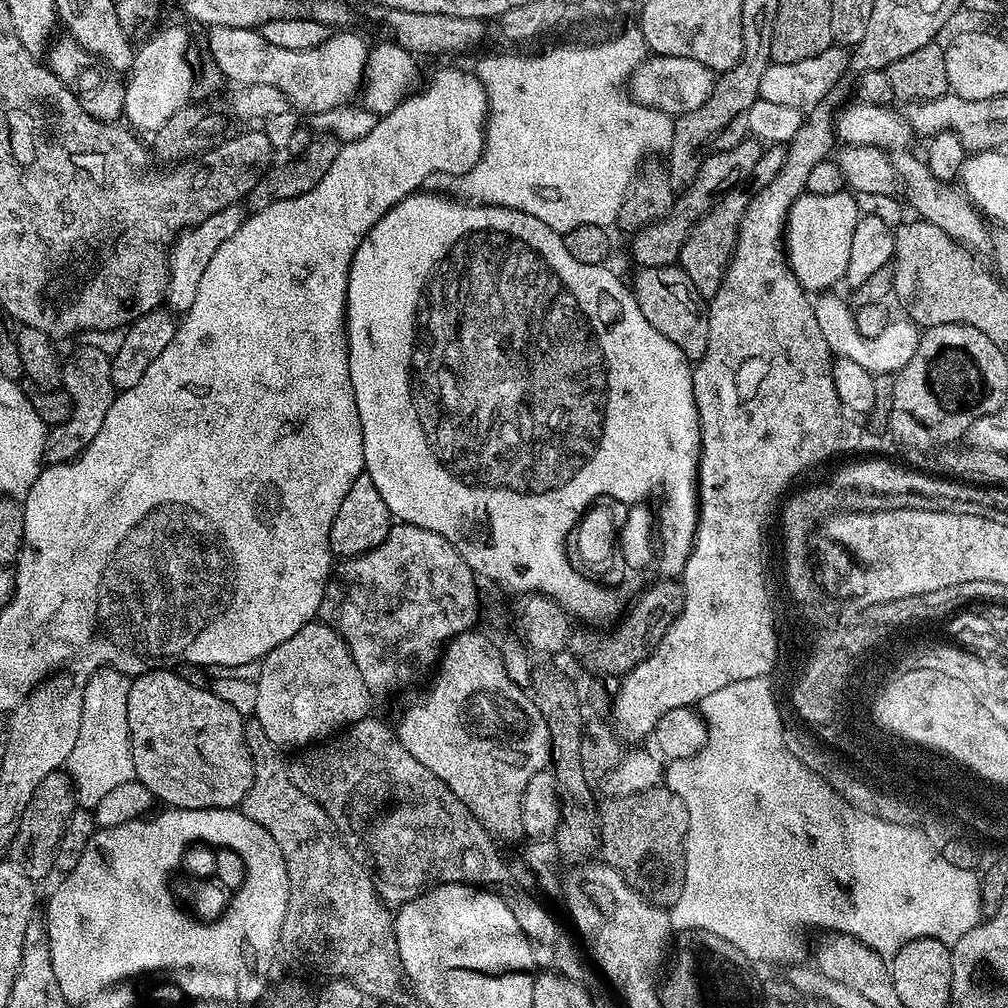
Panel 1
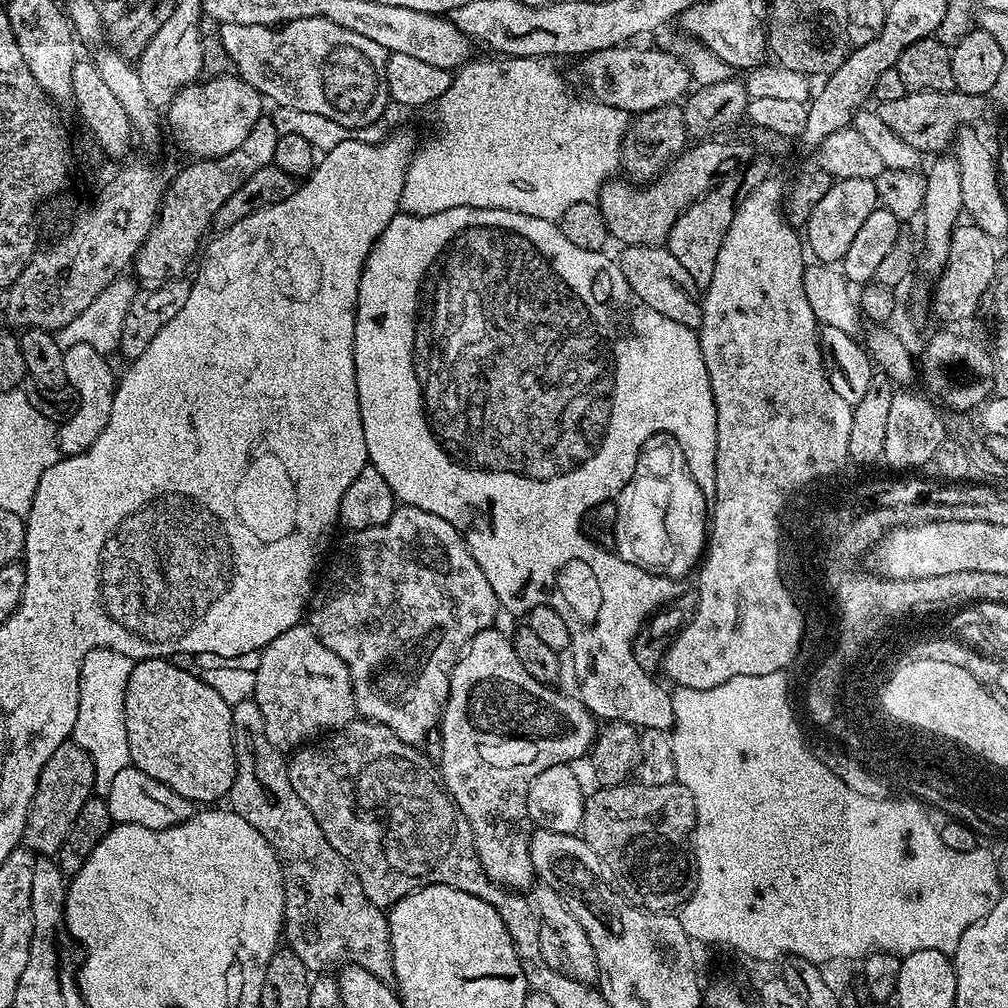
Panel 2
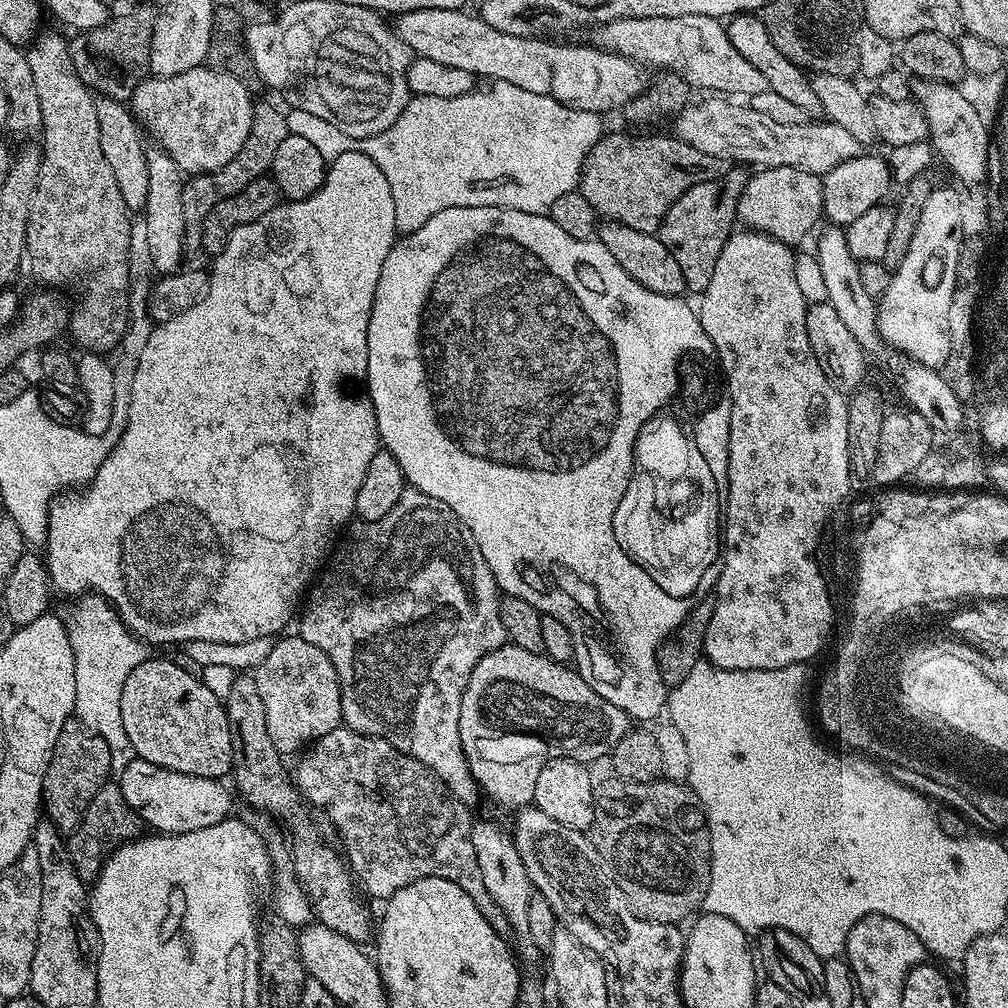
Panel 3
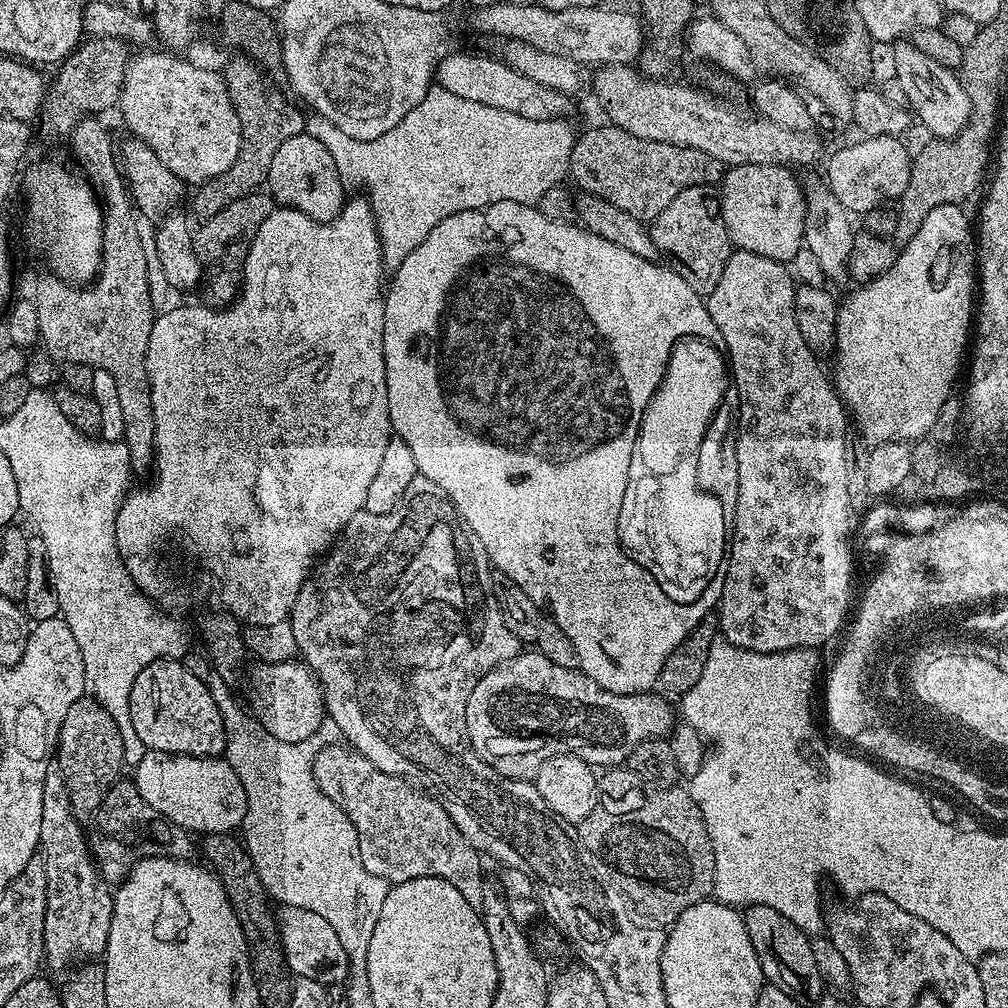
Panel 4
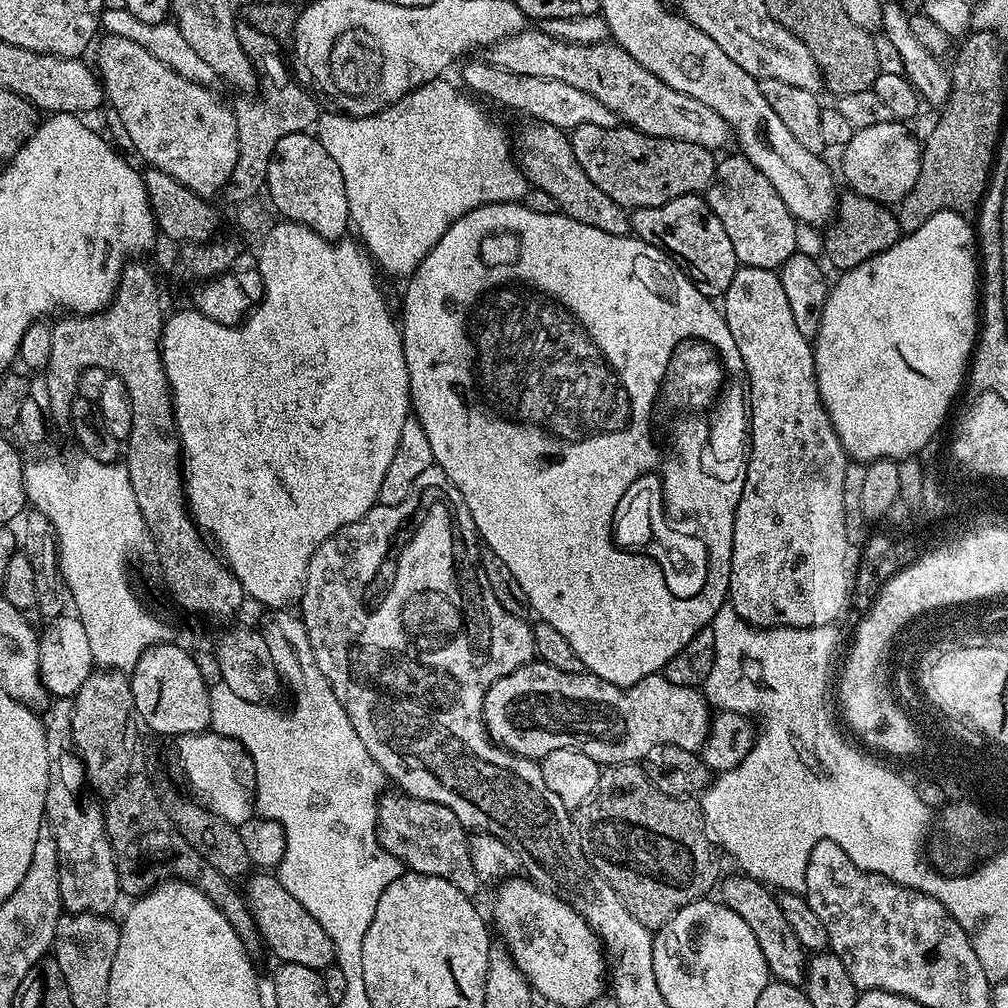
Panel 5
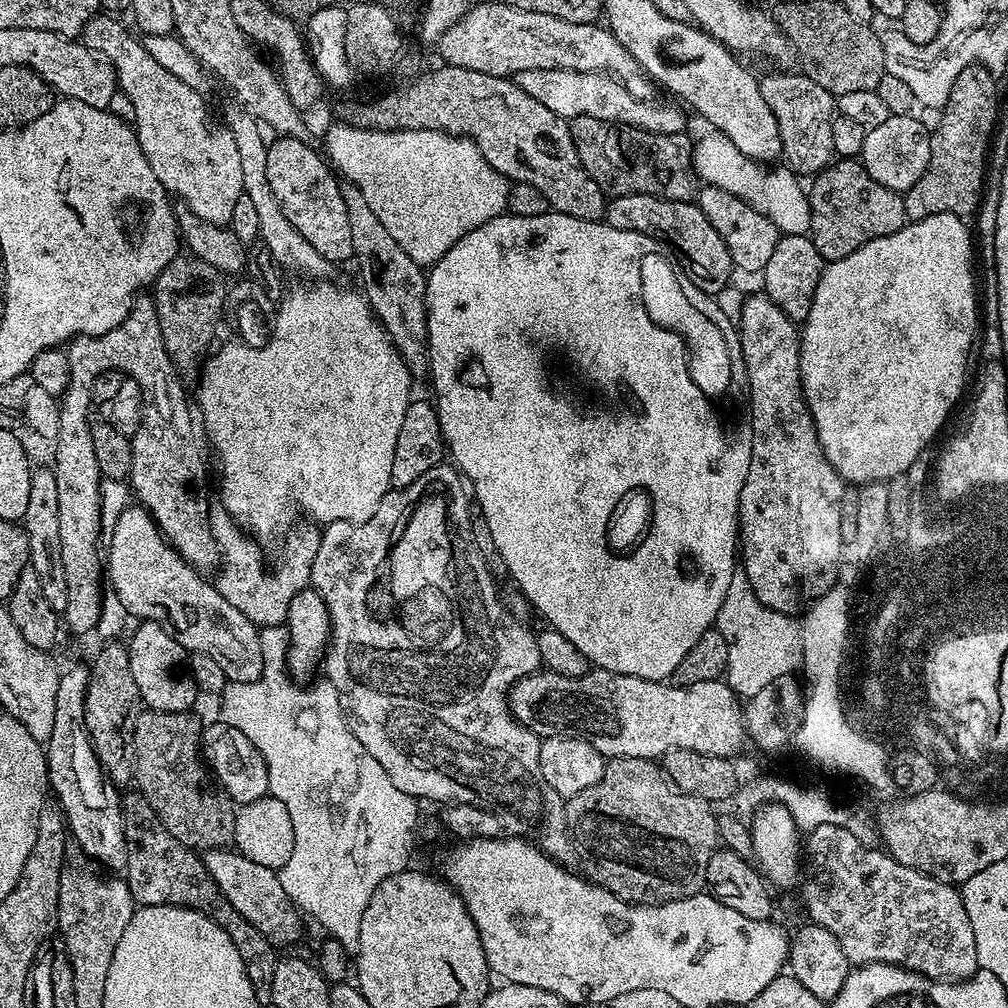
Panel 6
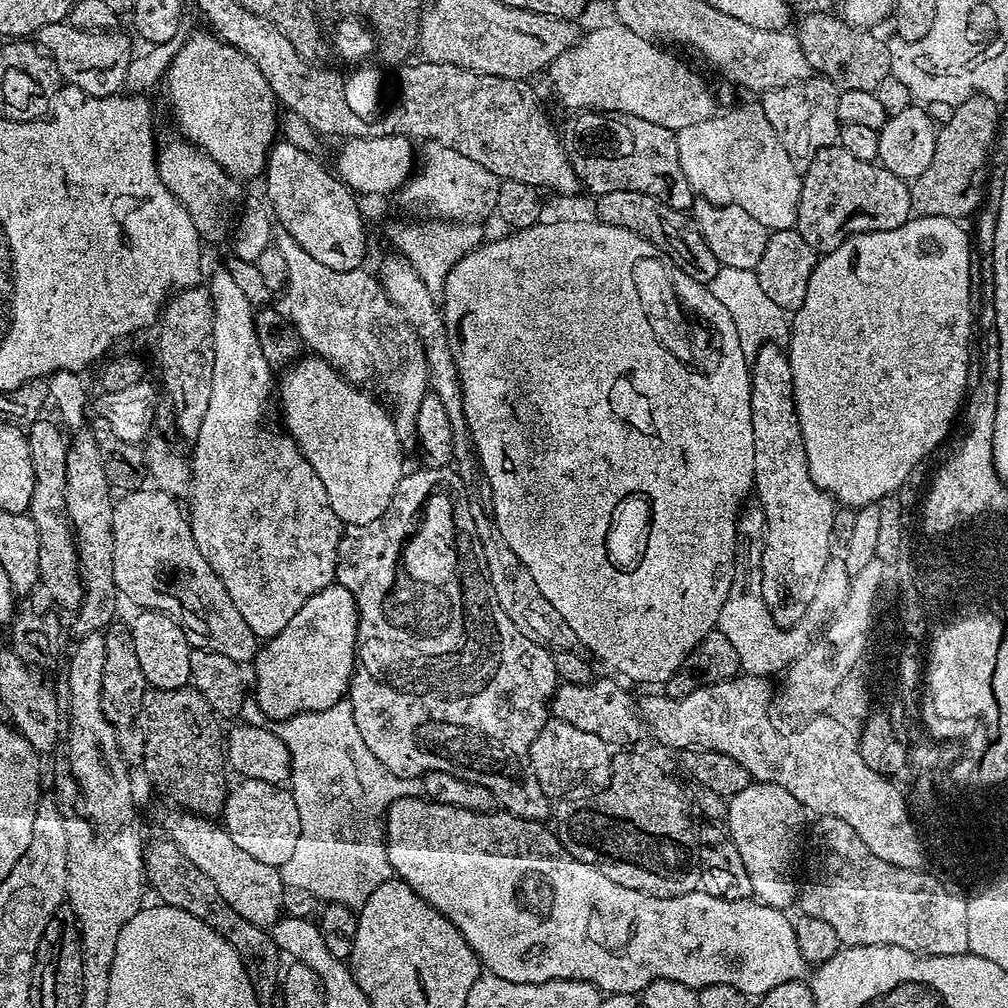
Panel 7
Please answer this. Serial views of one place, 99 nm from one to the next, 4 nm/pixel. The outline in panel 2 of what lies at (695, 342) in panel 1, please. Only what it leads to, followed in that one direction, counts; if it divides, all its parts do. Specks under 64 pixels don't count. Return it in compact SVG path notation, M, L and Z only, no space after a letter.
M629 244L618 256L618 263L630 290L646 306L658 310L658 314L666 314L674 322L696 330L700 326L700 310L702 307L702 292L696 287L694 278L690 278L690 270L668 252L667 247L638 246Z

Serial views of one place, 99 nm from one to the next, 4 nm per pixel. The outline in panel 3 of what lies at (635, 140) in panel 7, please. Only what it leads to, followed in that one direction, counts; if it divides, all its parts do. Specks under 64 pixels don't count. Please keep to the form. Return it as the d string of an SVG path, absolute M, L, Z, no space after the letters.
M616 132L613 136L605 134L600 137L584 160L578 190L586 202L594 206L597 217L617 220L633 230L656 234L670 206L674 206L690 186L723 176L726 164L710 154L702 154L702 150L694 150L694 146L672 134L632 135L636 136L623 136Z

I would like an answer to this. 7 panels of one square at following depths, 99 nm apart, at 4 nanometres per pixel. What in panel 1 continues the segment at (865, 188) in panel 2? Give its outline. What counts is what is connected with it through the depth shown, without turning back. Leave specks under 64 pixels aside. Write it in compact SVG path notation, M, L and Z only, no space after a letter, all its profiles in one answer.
M848 190L821 196L808 192L794 202L786 225L786 255L805 292L824 294L843 281L847 263L850 262L854 226L858 226L861 215L856 196Z

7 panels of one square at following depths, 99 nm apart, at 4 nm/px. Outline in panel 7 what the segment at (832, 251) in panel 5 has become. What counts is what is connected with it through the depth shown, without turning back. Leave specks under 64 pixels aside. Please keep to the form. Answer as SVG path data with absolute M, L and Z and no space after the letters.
M839 143L818 150L814 162L803 169L800 181L800 201L798 202L798 218L796 232L806 238L806 246L810 246L818 254L823 254L842 246L842 242L855 232L881 232L894 230L905 224L913 215L909 181L898 178L898 174L890 174L879 162L854 158Z

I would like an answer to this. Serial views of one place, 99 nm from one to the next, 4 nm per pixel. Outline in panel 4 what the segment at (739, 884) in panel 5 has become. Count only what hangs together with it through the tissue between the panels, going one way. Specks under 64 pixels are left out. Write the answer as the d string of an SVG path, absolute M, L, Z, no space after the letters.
M754 904L743 909L742 915L746 934L750 934L750 942L754 942L754 954L758 954L758 966L764 980L778 986L778 990L786 990L786 994L790 994L790 998L797 1000L801 1006L815 1006L825 995L826 985L814 962L809 933L794 926L786 914L770 910L770 906Z

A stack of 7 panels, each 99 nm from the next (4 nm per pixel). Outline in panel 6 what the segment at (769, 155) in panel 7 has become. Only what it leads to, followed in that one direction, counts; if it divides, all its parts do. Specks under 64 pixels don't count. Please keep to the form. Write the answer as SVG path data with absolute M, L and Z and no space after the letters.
M712 130L709 133L700 141L697 139L692 150L692 169L696 171L697 177L705 185L721 188L742 198L754 210L770 218L770 222L774 222L781 233L789 236L809 235L812 211L808 205L805 185L800 185L803 184L801 177L787 166L772 168L776 166L750 159L723 132Z

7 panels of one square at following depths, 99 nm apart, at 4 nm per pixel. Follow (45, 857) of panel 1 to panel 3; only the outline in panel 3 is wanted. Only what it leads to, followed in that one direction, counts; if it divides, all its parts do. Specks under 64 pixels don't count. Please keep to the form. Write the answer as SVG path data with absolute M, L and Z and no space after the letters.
M70 718L66 721L62 734L58 734L58 742L54 742L52 757L44 775L42 797L47 815L61 832L70 834L80 825L94 794L98 794L103 784L109 783L112 775L112 752L107 742L84 727L79 720Z

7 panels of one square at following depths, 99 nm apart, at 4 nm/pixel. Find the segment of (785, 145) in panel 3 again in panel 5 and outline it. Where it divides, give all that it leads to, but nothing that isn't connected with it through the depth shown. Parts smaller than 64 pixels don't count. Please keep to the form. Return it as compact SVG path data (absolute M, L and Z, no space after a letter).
M528 26L518 34L507 36L505 40L499 40L498 43L487 49L487 63L514 74L526 74L530 78L550 78L558 82L566 82L566 86L578 86L578 90L586 90L586 94L598 98L598 102L602 102L602 106L615 112L625 125L637 128L640 132L645 132L647 136L694 142L698 146L713 150L719 150L727 140L730 140L730 129L727 122L718 114L714 114L714 110L710 110L710 106L698 102L698 98L690 98L690 94L682 94L678 90L666 86L666 82L662 82L662 78L650 74L650 70L646 70L641 64L634 62L634 58L630 58L630 54L626 54L626 50L622 50L615 42L567 44L566 41L558 40L550 35L547 30L540 29L539 32L536 28L539 27Z

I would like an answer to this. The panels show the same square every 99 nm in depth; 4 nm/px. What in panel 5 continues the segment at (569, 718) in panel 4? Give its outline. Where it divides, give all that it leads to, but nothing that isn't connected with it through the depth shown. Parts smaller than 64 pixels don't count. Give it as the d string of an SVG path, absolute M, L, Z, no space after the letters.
M539 662L524 664L518 670L506 674L502 678L498 678L498 682L494 682L494 686L490 686L490 690L486 690L486 698L484 699L484 724L488 727L488 734L492 737L492 742L500 745L501 748L506 749L508 752L513 752L516 756L527 756L528 759L537 762L543 760L546 754L550 754L550 750L562 750L563 748L582 750L582 754L590 754L590 758L594 758L597 764L601 766L631 764L633 762L643 761L644 756L650 754L650 750L654 750L654 746L662 746L663 744L682 746L682 750L699 753L708 740L708 734L712 729L713 715L714 712L709 705L708 698L700 688L674 686L662 674L642 678L638 682L631 684L628 688L619 688L602 678L598 678L595 674L587 670L583 672L554 670L554 666Z

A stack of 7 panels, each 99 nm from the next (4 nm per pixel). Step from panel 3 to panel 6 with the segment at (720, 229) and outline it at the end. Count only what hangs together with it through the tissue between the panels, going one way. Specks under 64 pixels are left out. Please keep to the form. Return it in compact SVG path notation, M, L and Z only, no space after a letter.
M622 194L607 201L606 222L618 230L646 234L659 240L661 244L670 246L671 255L698 290L715 294L727 287L732 280L730 278L732 272L734 273L734 265L730 258L730 250L726 250L726 244L722 242L718 230L714 230L706 214L702 214L699 203L663 200L650 194Z

